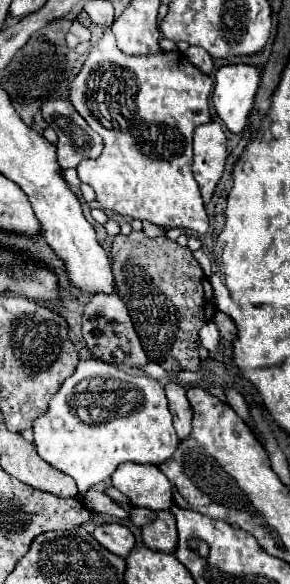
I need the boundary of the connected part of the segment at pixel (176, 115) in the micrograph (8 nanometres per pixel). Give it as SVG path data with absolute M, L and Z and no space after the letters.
M111 31L91 49L81 71L75 75L69 91L69 101L77 113L97 131L103 141L103 153L97 159L85 159L77 165L77 177L95 191L95 201L103 211L113 211L121 217L149 221L163 229L181 227L205 235L209 219L203 207L199 185L191 173L193 163L193 129L209 123L209 93L213 79L201 73L181 51L159 51L151 55L125 55Z

